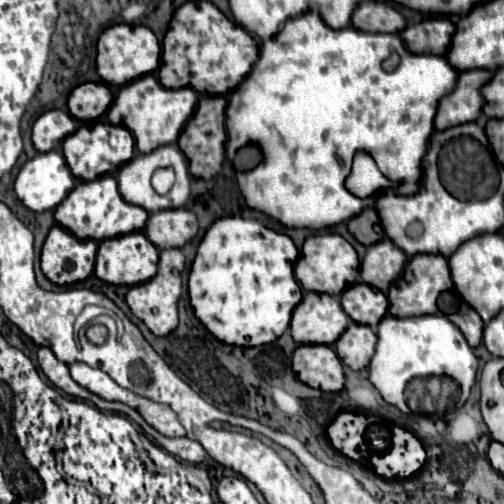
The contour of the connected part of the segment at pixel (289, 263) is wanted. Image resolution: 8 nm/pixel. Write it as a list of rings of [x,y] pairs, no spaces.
[[[228,216],[216,220],[204,234],[188,278],[190,304],[196,318],[220,340],[232,346],[260,346],[278,340],[290,324],[294,306],[302,300],[302,288],[294,278],[298,248],[290,236],[266,228],[258,220]]]

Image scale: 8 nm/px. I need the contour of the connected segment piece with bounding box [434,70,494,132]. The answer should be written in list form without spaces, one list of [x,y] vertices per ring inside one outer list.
[[[472,70],[460,72],[456,88],[452,94],[444,96],[438,104],[438,114],[434,120],[436,130],[448,130],[456,124],[476,122],[482,114],[484,98],[480,94],[482,86],[492,80],[490,70]]]

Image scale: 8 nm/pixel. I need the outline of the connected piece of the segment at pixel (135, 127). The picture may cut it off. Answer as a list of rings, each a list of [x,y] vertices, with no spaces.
[[[152,74],[142,76],[140,80],[134,80],[132,84],[126,84],[116,100],[112,102],[112,108],[108,110],[108,120],[112,124],[120,124],[136,136],[136,148],[140,152],[152,152],[158,146],[174,144],[184,128],[184,124],[190,120],[198,104],[198,94],[194,88],[178,88],[170,90],[160,84],[160,80]]]

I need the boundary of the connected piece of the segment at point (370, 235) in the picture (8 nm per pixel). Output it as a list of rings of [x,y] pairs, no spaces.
[[[368,208],[360,216],[354,216],[348,222],[348,230],[364,246],[372,246],[372,244],[376,244],[376,242],[380,242],[384,238],[380,218],[378,218],[374,208]]]

